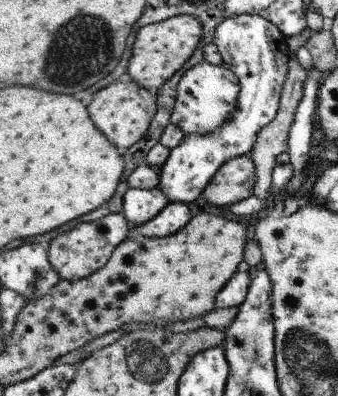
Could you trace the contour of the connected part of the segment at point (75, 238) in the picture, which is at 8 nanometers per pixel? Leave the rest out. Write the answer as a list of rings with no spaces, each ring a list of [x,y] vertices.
[[[122,213],[108,214],[98,221],[78,224],[75,228],[57,235],[49,243],[47,251],[50,253],[51,266],[55,268],[60,280],[73,282],[87,278],[107,265],[116,246],[127,238],[129,231],[130,224]]]

